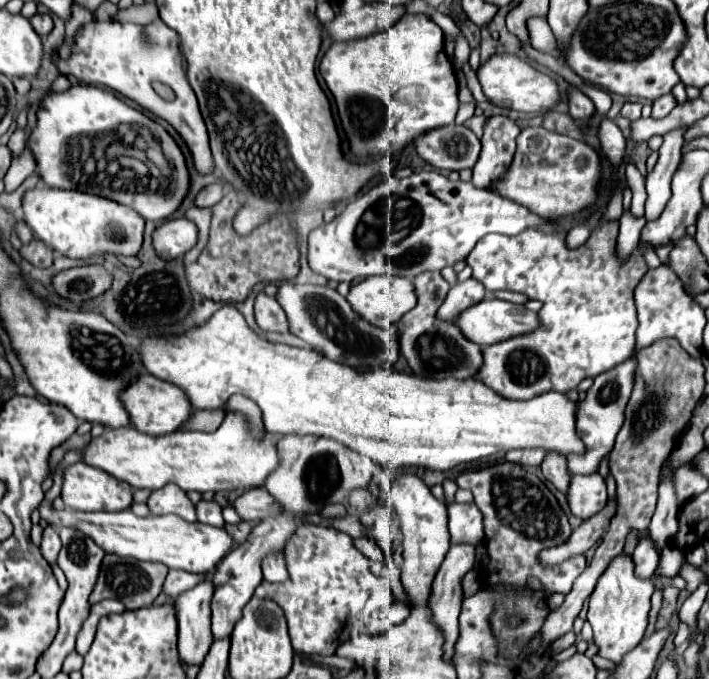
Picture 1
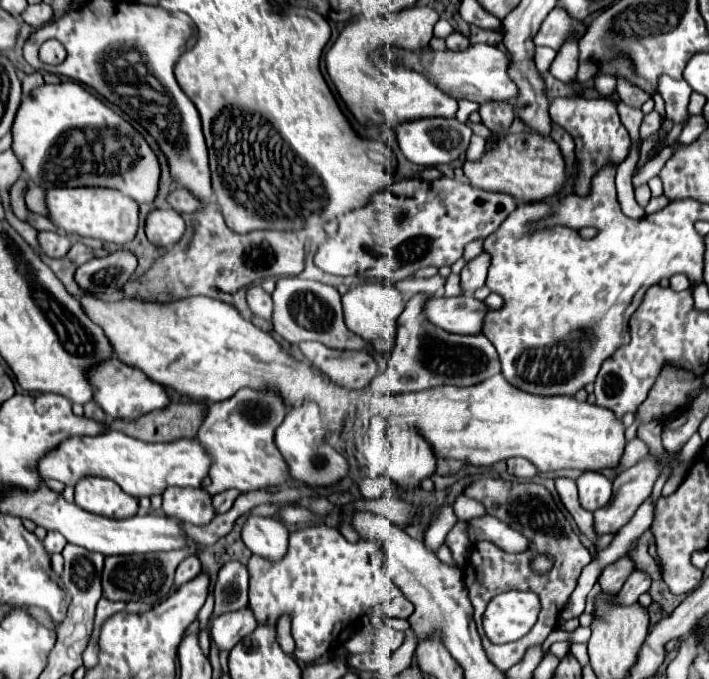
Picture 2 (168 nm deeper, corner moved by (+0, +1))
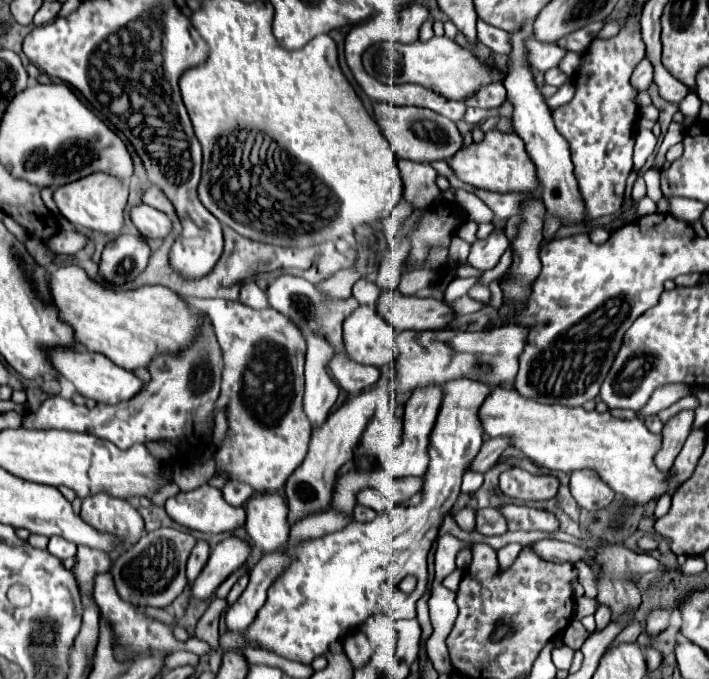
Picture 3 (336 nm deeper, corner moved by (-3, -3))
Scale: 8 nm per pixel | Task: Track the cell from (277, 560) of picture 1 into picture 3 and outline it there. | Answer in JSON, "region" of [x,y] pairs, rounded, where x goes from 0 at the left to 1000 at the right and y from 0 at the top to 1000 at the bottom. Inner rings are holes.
{"region":[[[367,728],[353,733],[344,772],[353,795],[372,813],[392,813],[409,789],[406,742],[392,728]]]}

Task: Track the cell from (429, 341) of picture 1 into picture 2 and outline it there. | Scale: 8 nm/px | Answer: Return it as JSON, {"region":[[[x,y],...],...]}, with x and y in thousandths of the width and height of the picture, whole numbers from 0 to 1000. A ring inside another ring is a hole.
{"region":[[[585,433],[577,445],[566,471],[560,474],[560,498],[557,513],[549,521],[549,536],[543,548],[537,548],[520,568],[520,580],[566,580],[566,577],[585,577],[602,574],[614,568],[670,568],[690,554],[707,548],[707,533],[701,515],[681,492],[670,495],[650,495],[625,489],[622,483],[599,474],[597,468],[597,448],[599,433]]]}

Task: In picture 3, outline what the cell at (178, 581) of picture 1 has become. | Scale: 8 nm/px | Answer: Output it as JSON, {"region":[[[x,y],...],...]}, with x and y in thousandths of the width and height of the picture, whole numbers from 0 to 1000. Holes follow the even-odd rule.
{"region":[[[279,795],[276,798],[276,807],[271,810],[271,819],[265,822],[265,831],[262,831],[262,851],[265,851],[265,860],[271,860],[276,854],[276,848],[282,845],[282,839],[291,834],[293,828],[293,819],[296,819],[296,807],[293,807],[293,798],[288,795]]]}

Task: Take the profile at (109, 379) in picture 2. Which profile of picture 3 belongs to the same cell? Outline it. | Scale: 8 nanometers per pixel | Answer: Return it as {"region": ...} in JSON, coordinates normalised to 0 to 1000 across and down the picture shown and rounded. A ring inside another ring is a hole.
{"region":[[[110,515],[107,518],[73,518],[73,533],[79,536],[79,545],[85,545],[85,554],[99,560],[118,586],[127,586],[141,595],[164,598],[175,589],[189,586],[206,568],[192,551],[172,545],[169,539],[158,536],[158,530],[152,530],[147,521],[138,521],[138,518],[110,518]]]}

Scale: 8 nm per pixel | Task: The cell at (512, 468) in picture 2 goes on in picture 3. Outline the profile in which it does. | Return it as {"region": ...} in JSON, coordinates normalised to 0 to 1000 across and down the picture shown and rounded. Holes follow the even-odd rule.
{"region":[[[722,686],[705,701],[705,719],[711,728],[739,739],[773,736],[787,725],[787,707],[781,701],[750,701],[748,695]]]}

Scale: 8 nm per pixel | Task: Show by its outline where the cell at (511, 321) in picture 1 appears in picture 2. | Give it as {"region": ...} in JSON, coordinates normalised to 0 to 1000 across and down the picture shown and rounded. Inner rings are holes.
{"region":[[[608,436],[597,448],[599,471],[616,483],[645,492],[678,492],[681,468],[690,454],[667,436]]]}

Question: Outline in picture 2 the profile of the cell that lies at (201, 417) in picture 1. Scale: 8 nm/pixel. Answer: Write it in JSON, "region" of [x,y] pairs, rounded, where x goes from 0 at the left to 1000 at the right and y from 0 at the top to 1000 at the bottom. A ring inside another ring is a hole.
{"region":[[[244,592],[233,607],[210,607],[210,613],[185,622],[159,622],[159,633],[202,651],[247,651],[255,645],[275,645],[283,622],[283,598]]]}

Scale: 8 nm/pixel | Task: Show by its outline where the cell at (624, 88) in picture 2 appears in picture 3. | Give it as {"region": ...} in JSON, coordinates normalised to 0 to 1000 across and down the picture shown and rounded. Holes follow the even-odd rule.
{"region":[[[911,85],[897,97],[897,103],[889,115],[889,124],[897,135],[911,135],[917,130],[917,124],[920,124],[920,94]]]}

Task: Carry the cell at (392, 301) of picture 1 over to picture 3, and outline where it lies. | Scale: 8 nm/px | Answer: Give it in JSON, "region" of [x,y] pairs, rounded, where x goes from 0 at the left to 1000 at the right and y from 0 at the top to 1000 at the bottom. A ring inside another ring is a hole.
{"region":[[[511,448],[485,471],[485,518],[508,536],[533,542],[559,530],[559,489],[530,451]]]}

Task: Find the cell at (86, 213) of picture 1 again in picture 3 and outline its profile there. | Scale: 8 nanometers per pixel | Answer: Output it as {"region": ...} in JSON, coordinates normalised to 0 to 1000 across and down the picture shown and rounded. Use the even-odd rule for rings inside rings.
{"region":[[[138,253],[135,259],[121,259],[118,265],[107,265],[107,271],[82,277],[76,283],[76,297],[87,318],[107,333],[144,345],[169,345],[175,336],[175,318],[181,303],[181,271],[164,265],[161,259],[147,259]]]}

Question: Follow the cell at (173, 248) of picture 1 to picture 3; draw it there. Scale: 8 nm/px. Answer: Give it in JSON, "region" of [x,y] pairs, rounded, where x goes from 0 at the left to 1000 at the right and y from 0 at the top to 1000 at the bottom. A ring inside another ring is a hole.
{"region":[[[209,300],[189,303],[183,309],[183,318],[186,318],[189,333],[197,339],[197,345],[203,351],[226,351],[226,353],[231,353],[243,342],[240,321],[231,312],[220,309],[220,306],[209,303]]]}

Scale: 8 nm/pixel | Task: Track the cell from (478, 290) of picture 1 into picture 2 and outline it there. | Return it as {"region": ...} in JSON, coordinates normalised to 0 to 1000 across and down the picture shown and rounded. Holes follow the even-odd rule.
{"region":[[[678,371],[664,386],[656,389],[656,395],[650,398],[650,421],[656,433],[667,433],[673,424],[684,418],[690,389],[693,389],[693,377],[687,371]]]}

